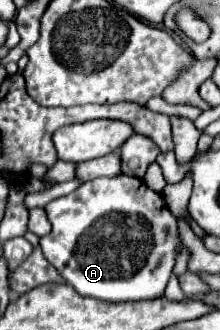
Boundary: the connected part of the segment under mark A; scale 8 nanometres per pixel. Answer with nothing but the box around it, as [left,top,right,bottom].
[40,175,182,303]

